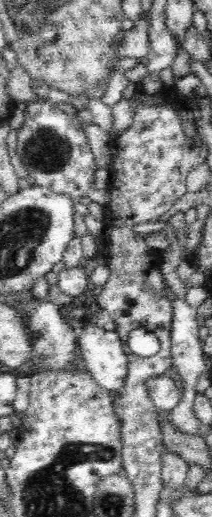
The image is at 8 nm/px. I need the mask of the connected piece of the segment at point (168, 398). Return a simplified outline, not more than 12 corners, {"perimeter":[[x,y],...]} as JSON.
{"perimeter":[[172,372],[144,384],[156,409],[172,411],[181,385]]}

